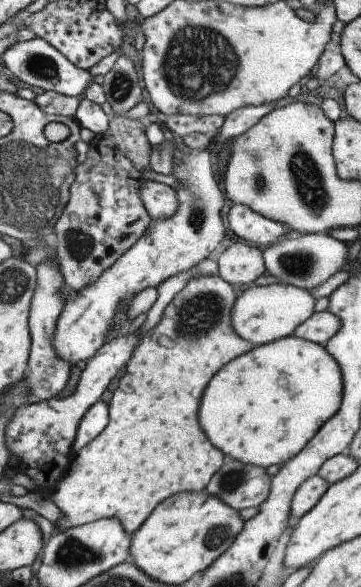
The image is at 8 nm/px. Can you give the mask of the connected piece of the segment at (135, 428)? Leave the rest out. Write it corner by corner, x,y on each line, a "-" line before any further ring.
193,276
163,309
159,322
142,334
107,404
107,426
73,454
67,472
51,492
51,500
61,512
56,530
115,518
130,535
159,502
179,492
204,490
211,476
221,468
225,457
199,430
197,406
199,396
215,372
253,348
251,342
243,340
231,328
231,308
237,293
219,276

